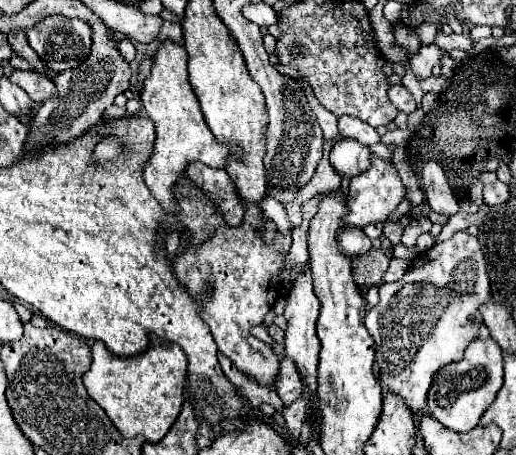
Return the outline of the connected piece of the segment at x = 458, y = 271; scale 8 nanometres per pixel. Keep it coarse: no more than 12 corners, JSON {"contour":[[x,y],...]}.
{"contour":[[465,231],[383,283],[365,317],[413,415],[477,339],[487,263]]}

